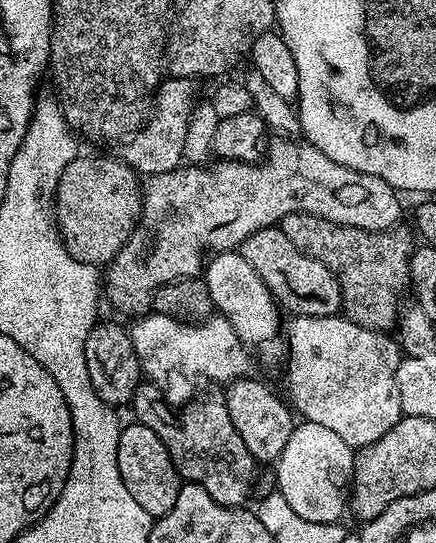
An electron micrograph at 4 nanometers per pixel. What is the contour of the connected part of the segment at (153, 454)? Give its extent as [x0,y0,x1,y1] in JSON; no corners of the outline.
[118,422,182,518]

